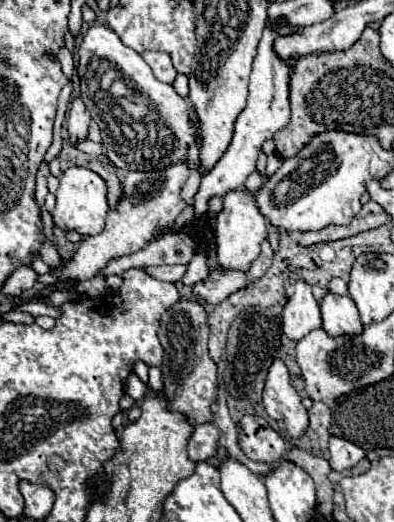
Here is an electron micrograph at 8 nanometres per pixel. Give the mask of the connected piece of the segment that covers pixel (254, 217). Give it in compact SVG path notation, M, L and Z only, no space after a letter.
M233 189L223 197L223 209L217 213L217 257L219 265L229 269L247 269L261 253L261 243L267 237L267 221L259 213L255 195L247 189Z

